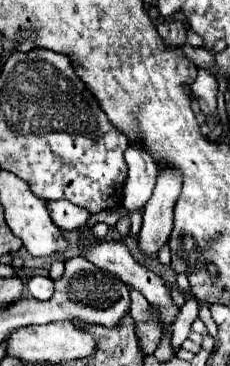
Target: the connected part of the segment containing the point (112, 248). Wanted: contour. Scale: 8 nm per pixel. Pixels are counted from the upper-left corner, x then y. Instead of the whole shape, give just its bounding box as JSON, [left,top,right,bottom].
[82,241,180,333]

